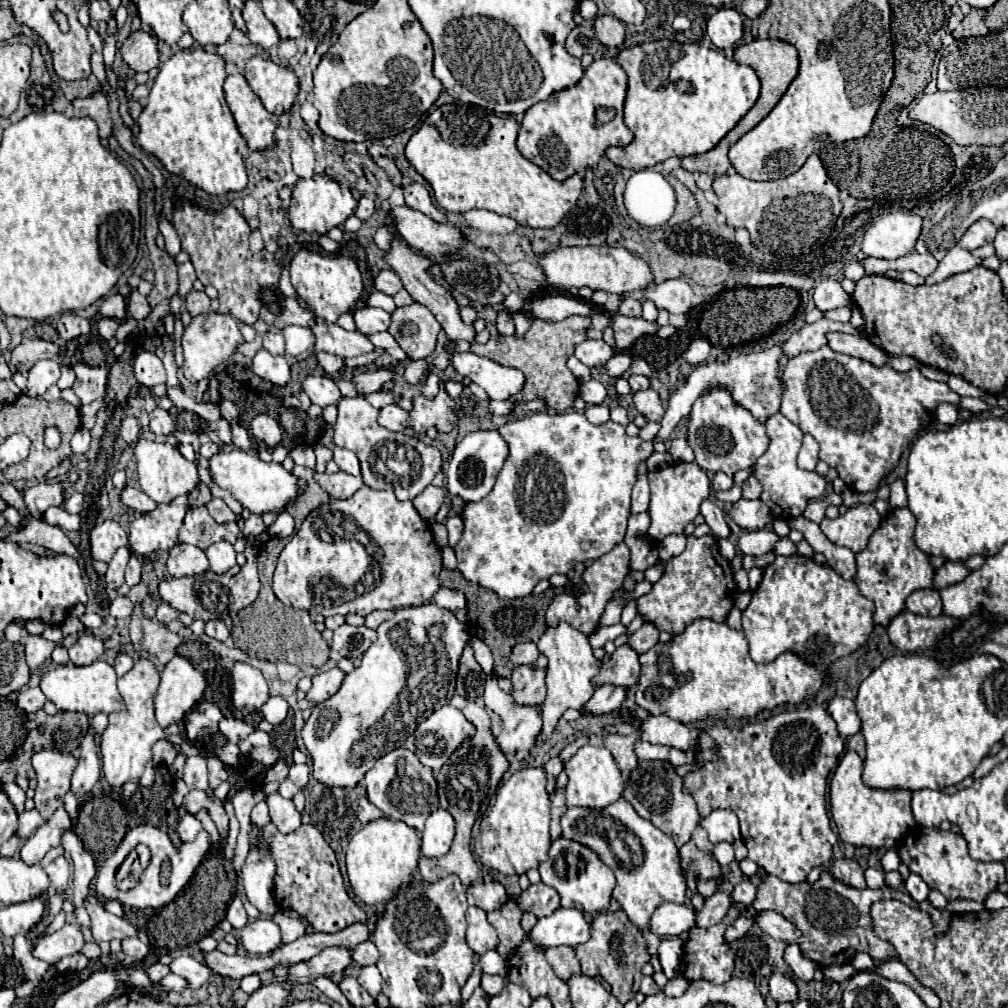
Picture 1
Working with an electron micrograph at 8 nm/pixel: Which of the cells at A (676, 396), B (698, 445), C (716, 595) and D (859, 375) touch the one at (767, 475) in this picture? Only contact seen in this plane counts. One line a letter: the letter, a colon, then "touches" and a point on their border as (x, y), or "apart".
A: touches (770, 416)
B: touches (767, 446)
C: apart
D: touches (792, 422)

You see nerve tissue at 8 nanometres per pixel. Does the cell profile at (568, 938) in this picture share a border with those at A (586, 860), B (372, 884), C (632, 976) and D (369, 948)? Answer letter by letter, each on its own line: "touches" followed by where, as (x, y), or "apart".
A: touches (573, 907)
B: apart
C: touches (587, 939)
D: apart

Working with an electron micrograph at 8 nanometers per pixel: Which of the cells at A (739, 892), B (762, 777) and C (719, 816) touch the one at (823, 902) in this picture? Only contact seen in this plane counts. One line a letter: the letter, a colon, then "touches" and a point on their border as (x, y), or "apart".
A: touches (756, 892)
B: touches (784, 880)
C: apart

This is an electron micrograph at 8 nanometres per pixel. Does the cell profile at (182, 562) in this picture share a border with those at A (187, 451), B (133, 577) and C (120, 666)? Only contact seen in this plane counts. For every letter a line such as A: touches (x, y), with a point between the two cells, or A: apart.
A: apart
B: apart
C: apart

